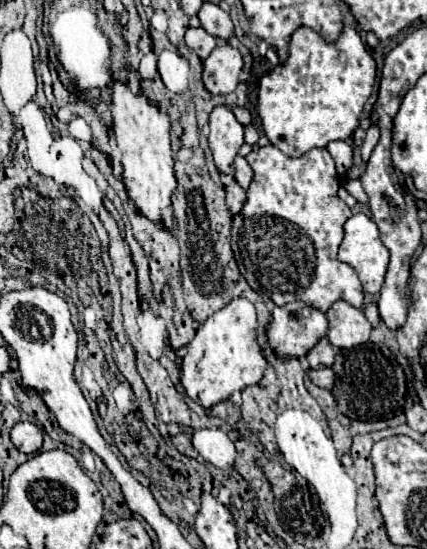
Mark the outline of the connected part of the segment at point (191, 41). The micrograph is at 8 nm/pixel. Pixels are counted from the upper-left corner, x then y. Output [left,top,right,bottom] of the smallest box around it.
[185,29,217,59]

